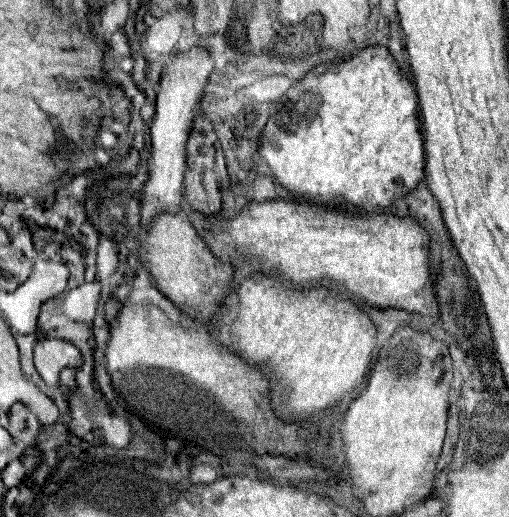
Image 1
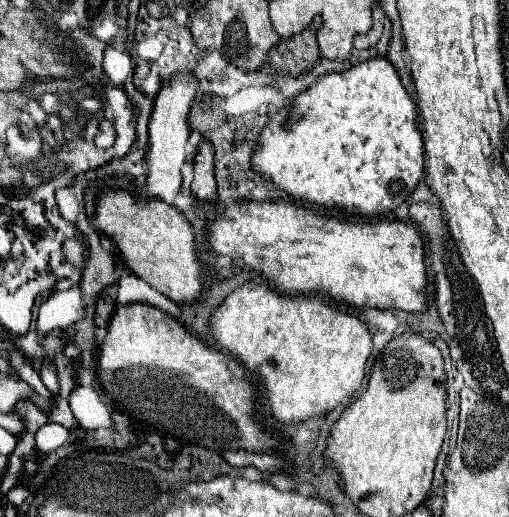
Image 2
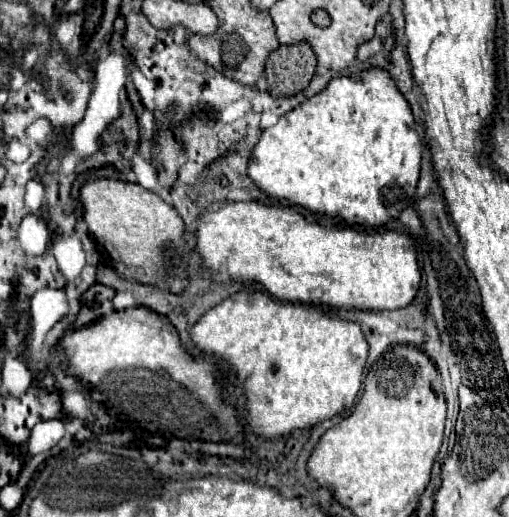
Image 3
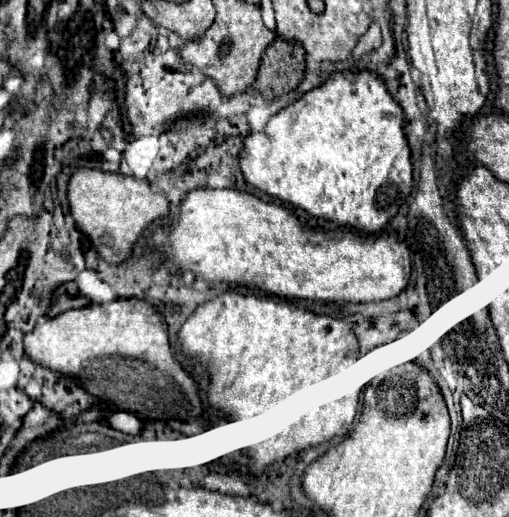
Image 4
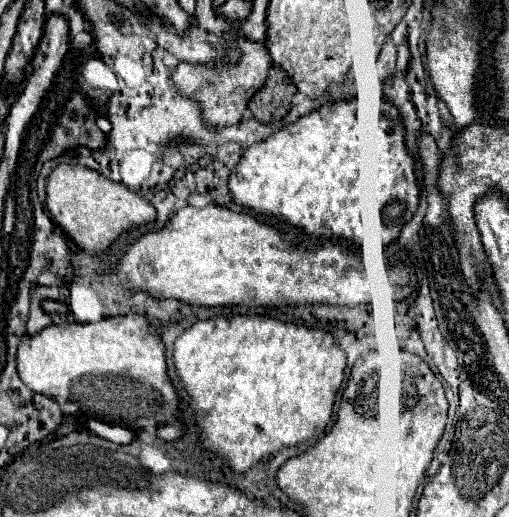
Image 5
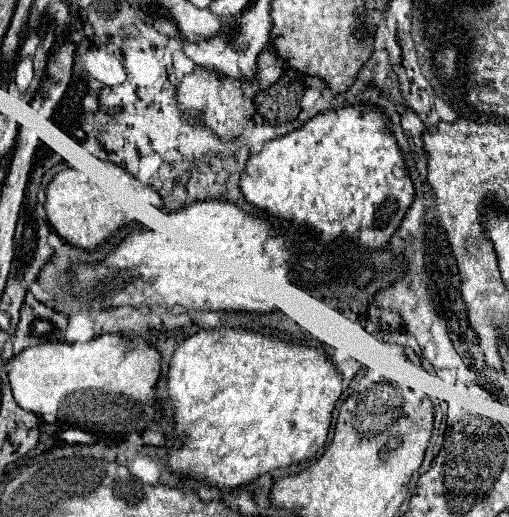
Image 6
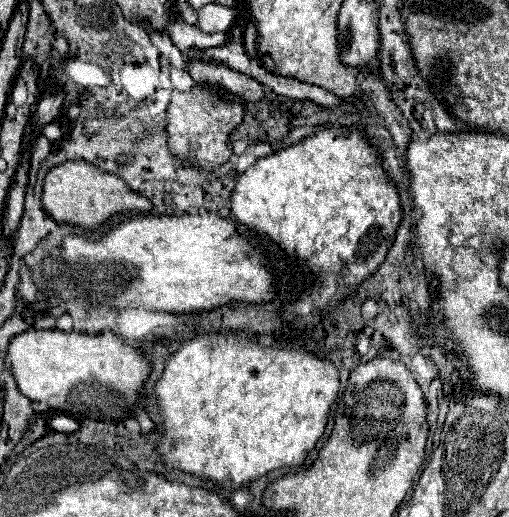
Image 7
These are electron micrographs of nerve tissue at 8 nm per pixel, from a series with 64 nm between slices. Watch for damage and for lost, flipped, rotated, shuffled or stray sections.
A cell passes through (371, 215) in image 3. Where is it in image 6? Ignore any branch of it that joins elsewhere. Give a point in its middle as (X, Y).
(342, 173)

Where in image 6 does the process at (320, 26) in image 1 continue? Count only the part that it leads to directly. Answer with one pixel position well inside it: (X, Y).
(281, 103)

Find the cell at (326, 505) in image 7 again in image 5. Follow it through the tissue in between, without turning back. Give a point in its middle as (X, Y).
(349, 481)

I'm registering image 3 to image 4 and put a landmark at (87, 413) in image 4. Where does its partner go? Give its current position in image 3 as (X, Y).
(93, 428)

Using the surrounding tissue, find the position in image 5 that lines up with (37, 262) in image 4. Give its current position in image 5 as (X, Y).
(29, 267)

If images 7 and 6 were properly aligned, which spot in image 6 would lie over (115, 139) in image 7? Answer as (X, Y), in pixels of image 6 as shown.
(119, 131)

